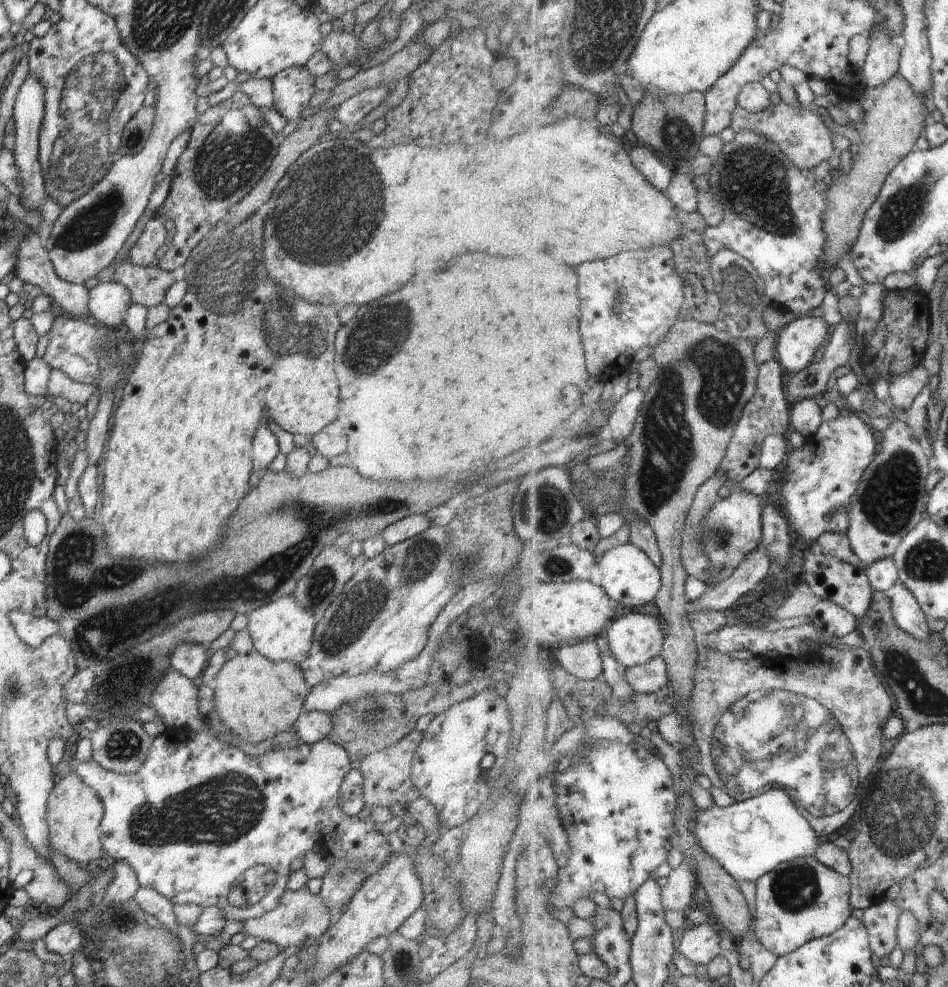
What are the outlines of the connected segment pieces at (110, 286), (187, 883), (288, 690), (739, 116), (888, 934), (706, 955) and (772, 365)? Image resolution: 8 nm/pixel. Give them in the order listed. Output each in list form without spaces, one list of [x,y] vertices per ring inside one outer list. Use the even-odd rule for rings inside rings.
[[[102,281],[88,291],[88,310],[91,319],[112,328],[116,333],[124,331],[124,312],[131,305],[130,293],[122,284]]]
[[[167,728],[162,734],[154,738],[148,758],[144,760],[144,764],[140,766],[140,770],[130,774],[118,774],[110,770],[102,768],[98,762],[94,762],[94,758],[84,760],[84,762],[75,762],[73,769],[75,773],[96,792],[102,801],[104,814],[100,824],[100,842],[102,842],[102,850],[104,855],[111,861],[122,860],[126,864],[132,866],[132,870],[136,872],[136,880],[142,888],[151,888],[156,890],[158,894],[167,898],[173,905],[194,904],[202,906],[202,908],[210,906],[218,906],[224,914],[224,918],[230,921],[248,920],[250,918],[258,918],[271,910],[274,910],[280,904],[280,898],[286,890],[286,882],[288,882],[290,864],[298,858],[303,858],[308,852],[319,852],[325,858],[332,860],[348,860],[348,862],[358,862],[364,866],[364,876],[368,879],[372,874],[376,874],[382,866],[386,866],[386,862],[390,860],[392,848],[388,843],[388,836],[381,834],[374,828],[373,820],[366,814],[363,820],[356,815],[346,816],[342,812],[340,806],[340,784],[347,776],[350,768],[351,760],[343,746],[334,744],[330,739],[324,739],[315,743],[301,742],[296,748],[286,749],[283,751],[270,751],[260,756],[248,756],[240,747],[235,748],[226,744],[220,738],[216,738],[216,734],[212,732],[194,732],[181,728]],[[266,865],[276,872],[276,880],[274,880],[274,888],[256,903],[256,906],[246,906],[246,908],[234,908],[228,902],[228,892],[232,888],[232,883],[240,874],[244,874],[253,866]]]
[[[254,651],[250,654],[239,654],[232,660],[225,662],[217,673],[213,683],[215,707],[220,720],[234,736],[240,736],[248,744],[258,744],[274,738],[278,734],[284,734],[288,728],[292,728],[303,713],[303,704],[309,692],[299,665],[293,662],[270,662],[261,654]]]
[[[784,101],[773,104],[764,112],[750,112],[744,107],[739,107],[735,114],[733,130],[736,134],[740,132],[756,132],[774,140],[782,150],[790,156],[790,160],[802,170],[815,170],[824,161],[834,156],[833,134],[826,126],[826,122],[812,110],[790,105]]]
[[[889,899],[863,911],[862,920],[870,934],[872,952],[878,958],[890,956],[897,946],[896,932],[901,908],[898,908],[896,900]]]
[[[706,923],[700,926],[690,926],[683,936],[683,940],[678,946],[677,951],[690,959],[695,966],[709,965],[719,956],[720,934]]]
[[[777,357],[766,361],[761,365],[761,375],[758,381],[758,392],[756,396],[746,406],[744,416],[738,424],[738,430],[734,435],[733,443],[729,446],[728,454],[722,462],[722,466],[717,472],[726,472],[730,484],[740,484],[760,468],[760,458],[762,458],[762,447],[765,440],[770,436],[780,434],[788,435],[793,429],[791,424],[790,406],[786,399],[788,391],[784,389],[784,375],[786,370]]]

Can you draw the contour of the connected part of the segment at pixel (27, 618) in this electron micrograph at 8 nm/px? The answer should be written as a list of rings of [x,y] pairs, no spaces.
[[[14,610],[8,614],[8,618],[10,618],[20,640],[28,648],[38,648],[48,636],[52,636],[60,630],[58,623],[46,615],[37,617]]]

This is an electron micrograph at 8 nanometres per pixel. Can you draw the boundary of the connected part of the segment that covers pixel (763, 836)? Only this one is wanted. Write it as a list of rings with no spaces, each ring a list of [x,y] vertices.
[[[777,788],[750,800],[738,801],[728,808],[714,804],[710,810],[696,812],[696,836],[702,848],[718,860],[738,881],[757,883],[782,863],[815,856],[820,848],[820,835],[808,815],[801,810],[786,789]]]

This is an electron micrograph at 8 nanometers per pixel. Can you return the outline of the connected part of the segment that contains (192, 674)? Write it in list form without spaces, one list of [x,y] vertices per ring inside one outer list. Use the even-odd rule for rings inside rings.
[[[180,642],[170,654],[170,667],[182,676],[194,680],[203,674],[209,655],[206,645]]]

